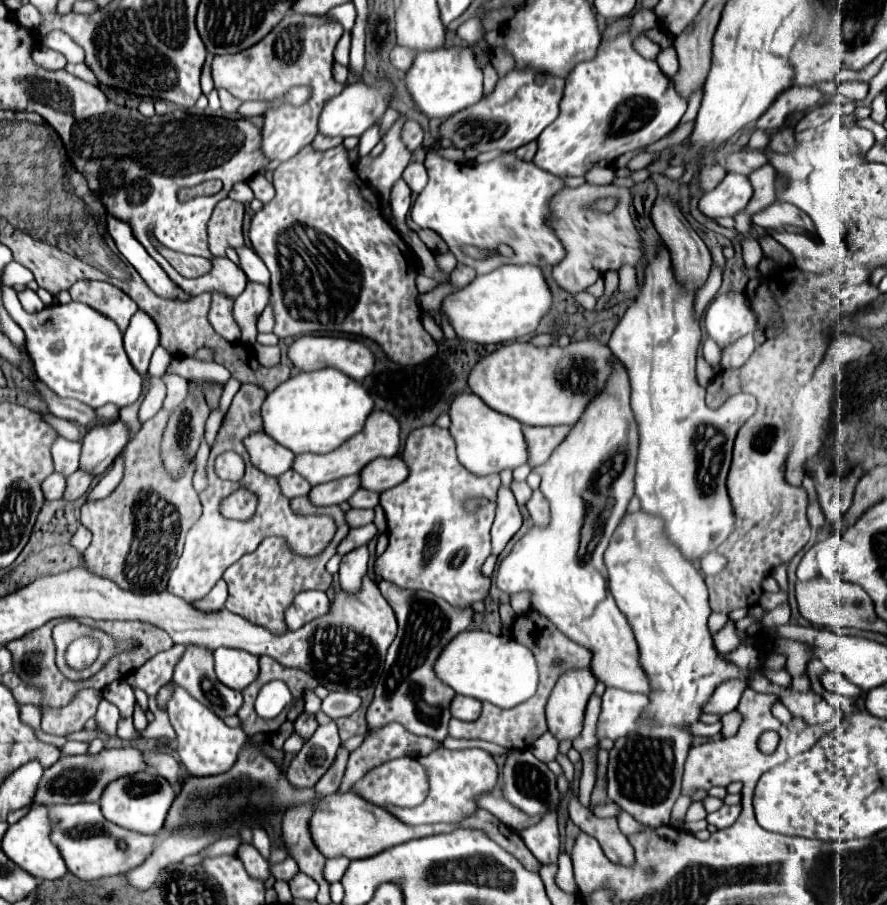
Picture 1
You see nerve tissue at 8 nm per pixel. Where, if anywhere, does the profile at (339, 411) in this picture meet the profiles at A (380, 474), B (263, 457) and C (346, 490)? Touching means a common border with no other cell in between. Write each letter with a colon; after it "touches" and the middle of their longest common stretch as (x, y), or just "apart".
A: apart
B: touches (279, 443)
C: apart

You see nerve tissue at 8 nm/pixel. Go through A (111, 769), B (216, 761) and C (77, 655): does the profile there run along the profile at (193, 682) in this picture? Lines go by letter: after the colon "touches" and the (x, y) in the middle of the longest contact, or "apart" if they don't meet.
A: apart
B: touches (197, 699)
C: apart

